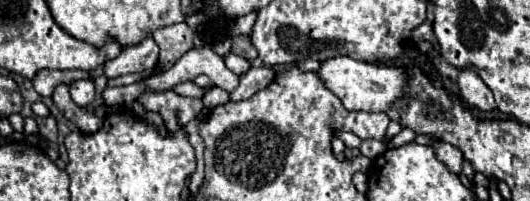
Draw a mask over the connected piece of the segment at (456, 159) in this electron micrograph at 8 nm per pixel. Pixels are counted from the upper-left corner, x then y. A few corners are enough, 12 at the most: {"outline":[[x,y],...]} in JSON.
{"outline":[[442,140],[434,144],[438,158],[454,172],[462,172],[462,152]]}

